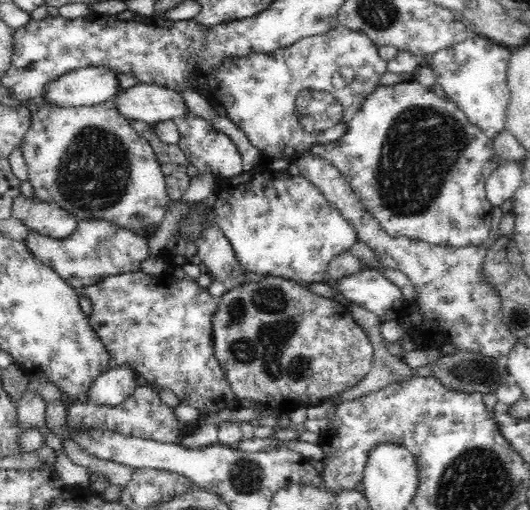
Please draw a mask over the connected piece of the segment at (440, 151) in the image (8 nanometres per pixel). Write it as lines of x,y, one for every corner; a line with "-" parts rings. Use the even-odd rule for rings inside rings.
410,78
403,80
399,84
392,86
378,86
355,112
352,120
347,124
346,132
343,133
338,140
326,144
312,144
309,150
317,154
329,164
338,169
346,182
352,187
355,195
358,197
359,203
369,212
379,227
391,236
392,239
406,237
410,239
425,240
430,244
446,245
449,247
476,247
483,245
490,236
490,228
492,228
491,211
493,204
490,203
486,196
486,181
493,170
500,166
500,158
493,151
493,138
496,138
498,132
490,132
491,136
485,129
470,123
466,115
460,110
460,107
450,99
438,98
433,91
426,89
422,84

